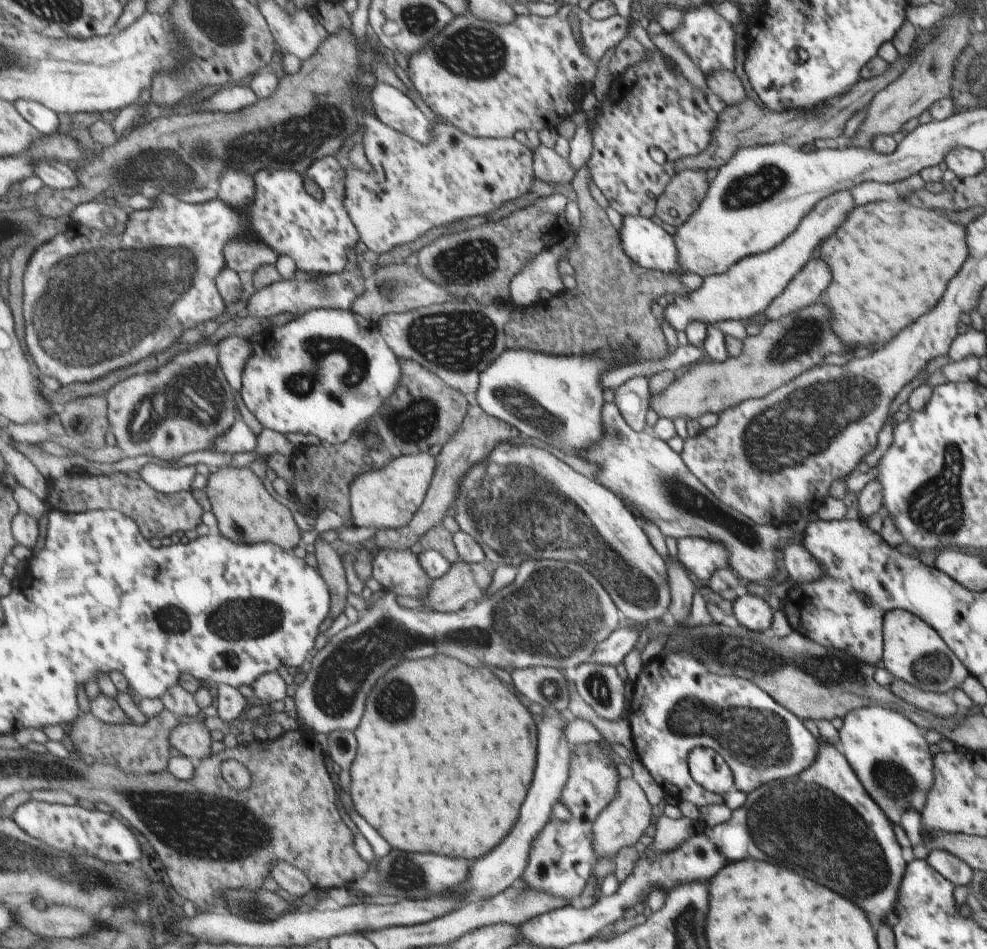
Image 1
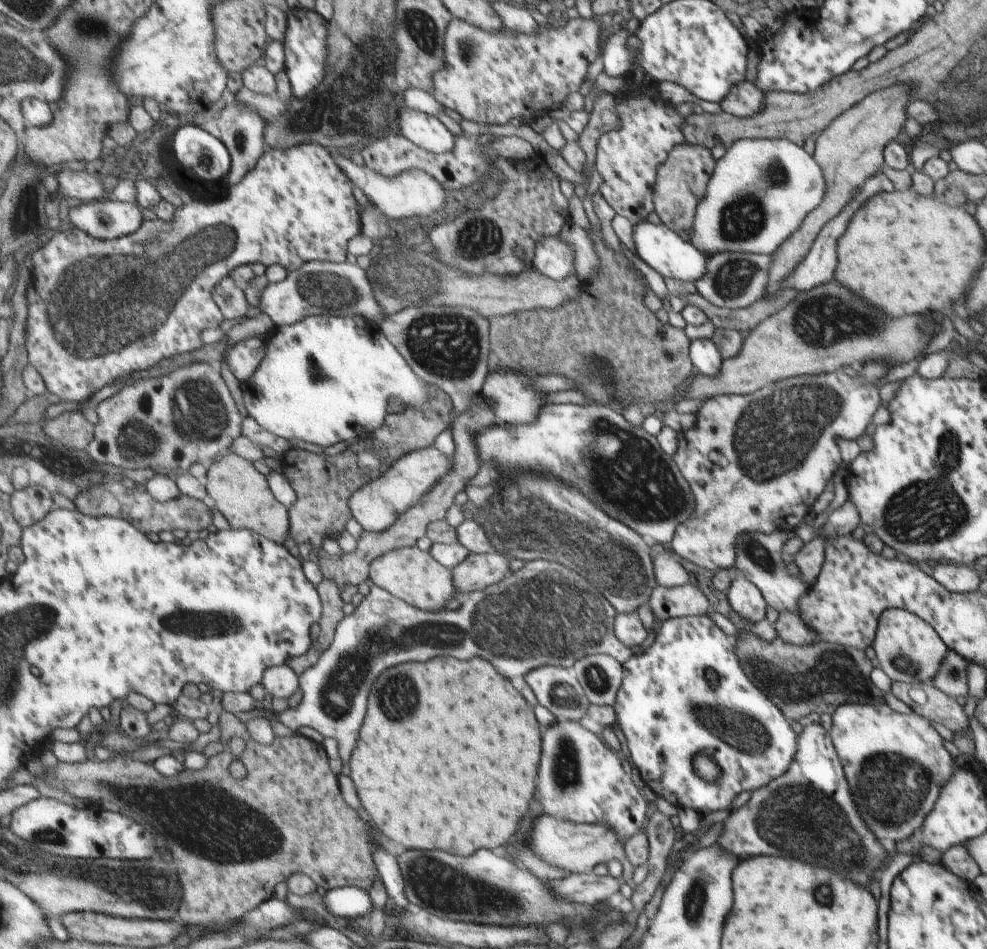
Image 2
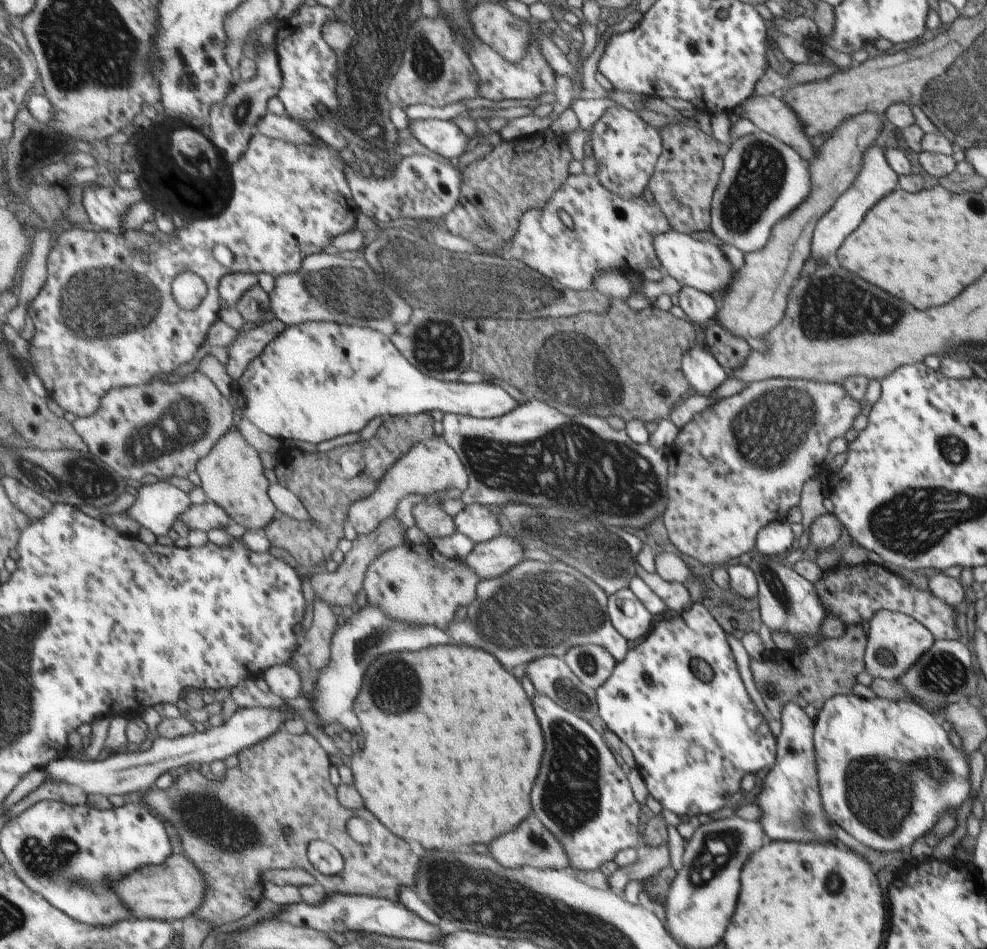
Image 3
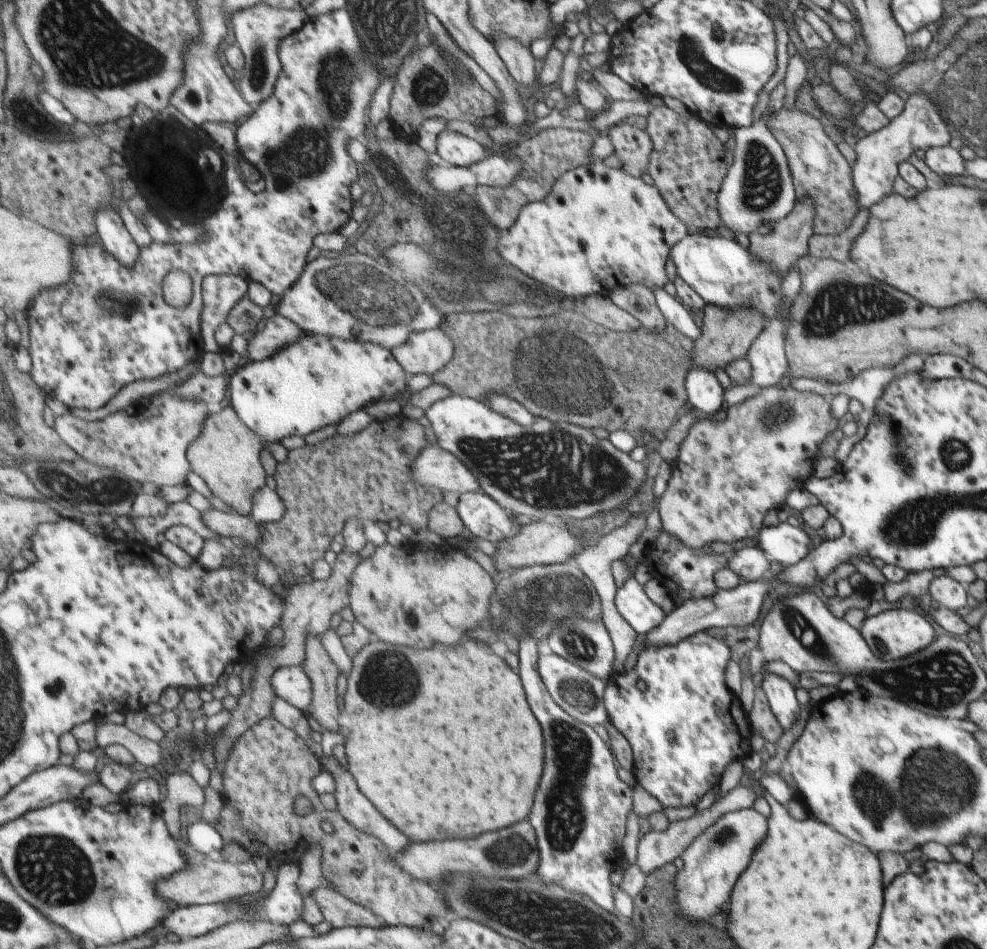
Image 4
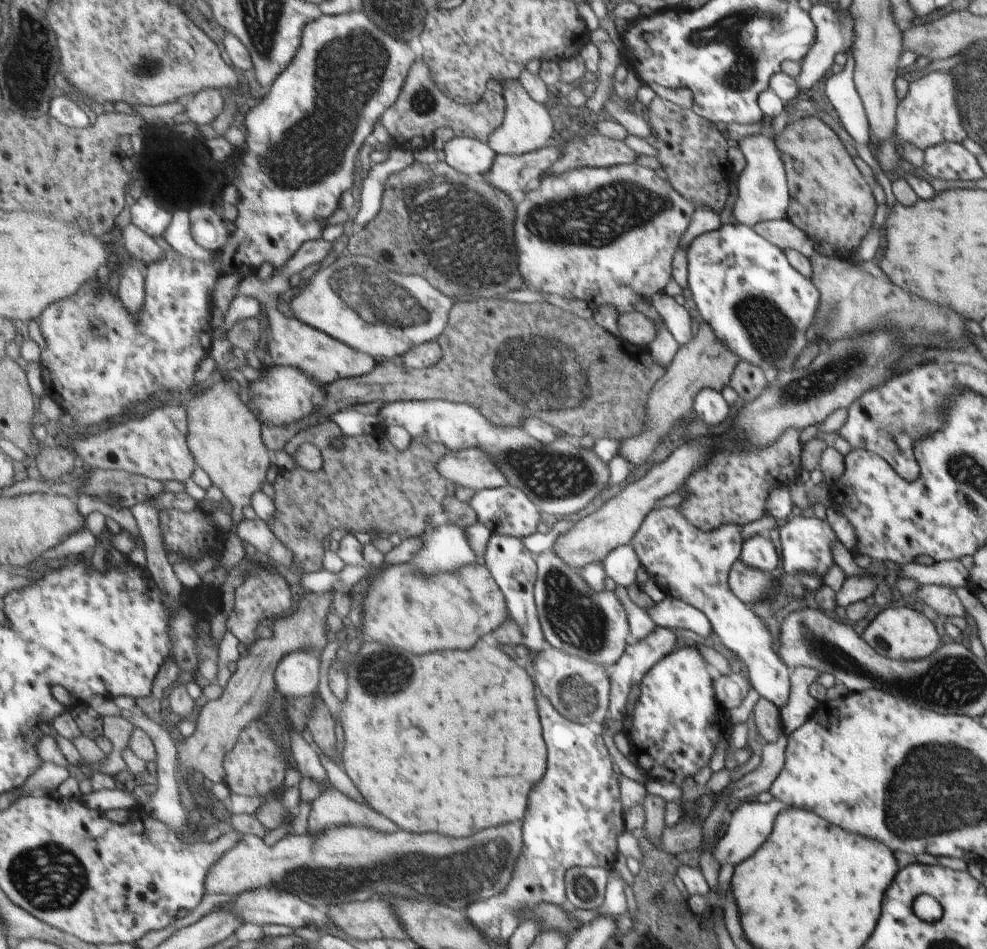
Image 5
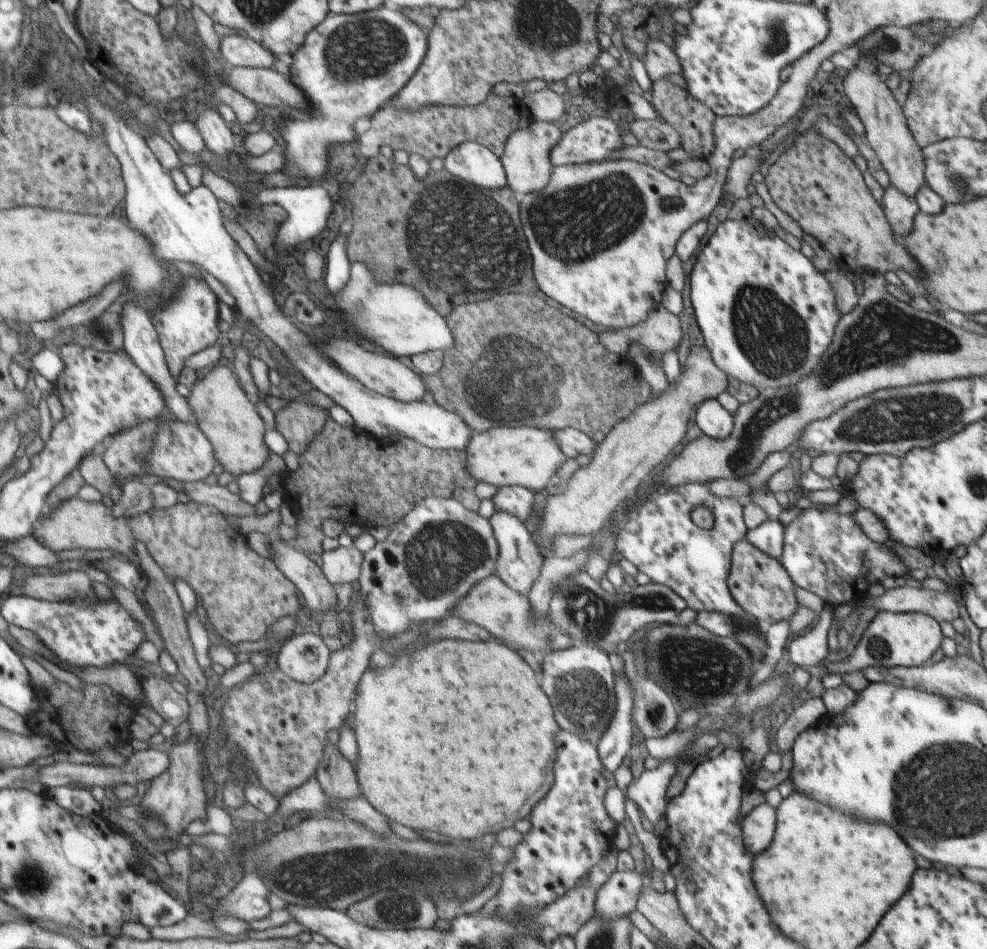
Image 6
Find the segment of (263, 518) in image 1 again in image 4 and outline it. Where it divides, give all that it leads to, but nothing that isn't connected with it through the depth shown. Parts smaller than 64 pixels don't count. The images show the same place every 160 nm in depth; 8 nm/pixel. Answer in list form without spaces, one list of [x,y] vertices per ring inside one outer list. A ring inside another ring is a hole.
[[[228,403],[223,405],[224,412],[211,412],[207,427],[204,428],[203,436],[188,452],[195,473],[203,477],[213,495],[220,497],[227,504],[235,508],[240,515],[251,516],[254,512],[254,500],[256,494],[266,487],[268,480],[267,469],[264,467],[263,451],[264,441],[259,433],[256,433],[248,424],[244,423],[240,414]]]

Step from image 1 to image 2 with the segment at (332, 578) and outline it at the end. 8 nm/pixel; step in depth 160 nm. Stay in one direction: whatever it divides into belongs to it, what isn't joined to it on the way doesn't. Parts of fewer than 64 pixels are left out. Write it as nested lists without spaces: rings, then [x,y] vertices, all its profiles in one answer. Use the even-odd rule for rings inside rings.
[[[324,579],[318,588],[324,604],[323,620],[320,623],[321,635],[308,655],[300,656],[299,659],[294,658],[289,664],[300,676],[319,664],[326,651],[332,647],[338,633],[338,626],[347,618],[346,612],[344,612],[346,598],[342,597],[340,586],[334,580]]]

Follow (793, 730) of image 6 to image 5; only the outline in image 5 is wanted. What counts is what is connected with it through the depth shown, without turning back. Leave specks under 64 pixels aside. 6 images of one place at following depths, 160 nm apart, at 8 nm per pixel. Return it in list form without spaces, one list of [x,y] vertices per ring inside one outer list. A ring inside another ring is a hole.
[[[785,733],[776,742],[764,744],[760,766],[728,786],[729,807],[743,803],[752,794],[759,795],[761,792],[769,791],[770,786],[773,786],[774,780],[784,768],[787,744],[788,735]]]

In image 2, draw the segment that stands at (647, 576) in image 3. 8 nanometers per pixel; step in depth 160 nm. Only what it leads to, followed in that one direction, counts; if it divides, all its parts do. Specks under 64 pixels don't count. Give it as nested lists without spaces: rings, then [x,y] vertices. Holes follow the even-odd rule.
[[[690,582],[672,588],[656,586],[651,589],[649,602],[657,626],[668,618],[700,616],[712,608],[708,598]]]

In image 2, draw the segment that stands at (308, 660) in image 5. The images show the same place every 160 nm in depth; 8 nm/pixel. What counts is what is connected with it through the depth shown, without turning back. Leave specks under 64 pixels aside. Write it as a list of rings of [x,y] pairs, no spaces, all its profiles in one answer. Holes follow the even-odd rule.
[[[289,664],[273,667],[265,675],[263,685],[268,697],[276,696],[276,698],[288,700],[300,690],[300,687],[303,687],[301,677]]]

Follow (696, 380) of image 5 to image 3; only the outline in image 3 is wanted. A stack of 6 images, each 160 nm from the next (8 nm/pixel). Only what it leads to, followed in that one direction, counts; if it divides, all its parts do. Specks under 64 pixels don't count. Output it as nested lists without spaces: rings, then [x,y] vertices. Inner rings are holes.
[[[862,112],[844,120],[843,126],[821,144],[820,156],[809,162],[811,177],[814,178],[811,195],[787,219],[775,225],[767,247],[743,254],[746,263],[736,272],[722,299],[718,300],[715,318],[722,328],[744,340],[750,337],[763,339],[784,320],[791,289],[800,277],[802,264],[810,256],[810,242],[812,234],[815,234],[816,222],[823,219],[835,207],[839,197],[853,186],[856,176],[863,171],[864,154],[875,145],[878,134],[886,130],[887,125],[883,115]]]

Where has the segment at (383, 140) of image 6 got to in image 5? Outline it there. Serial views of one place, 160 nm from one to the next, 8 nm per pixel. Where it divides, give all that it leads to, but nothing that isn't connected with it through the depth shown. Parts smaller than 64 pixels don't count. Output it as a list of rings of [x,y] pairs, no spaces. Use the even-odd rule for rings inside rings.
[[[420,57],[414,64],[412,74],[408,76],[407,86],[398,102],[382,114],[380,122],[390,135],[393,145],[410,149],[411,152],[420,152],[420,149],[436,144],[436,136],[440,136],[444,128],[453,130],[456,137],[474,137],[487,143],[503,127],[506,112],[507,101],[502,94],[496,92],[488,92],[488,100],[484,100],[484,104],[458,104],[448,94],[444,94],[440,86],[436,86],[432,70]]]

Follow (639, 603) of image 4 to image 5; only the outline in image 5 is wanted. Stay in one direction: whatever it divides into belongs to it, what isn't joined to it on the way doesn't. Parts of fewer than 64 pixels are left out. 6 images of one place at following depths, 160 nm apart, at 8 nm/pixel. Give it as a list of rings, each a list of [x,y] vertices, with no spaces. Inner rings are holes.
[[[621,545],[606,556],[601,566],[608,579],[614,580],[617,586],[628,587],[636,582],[636,572],[641,564],[632,546]],[[666,596],[664,601],[648,608],[646,614],[657,627],[691,630],[702,638],[707,638],[713,633],[708,618],[700,610],[673,597]]]

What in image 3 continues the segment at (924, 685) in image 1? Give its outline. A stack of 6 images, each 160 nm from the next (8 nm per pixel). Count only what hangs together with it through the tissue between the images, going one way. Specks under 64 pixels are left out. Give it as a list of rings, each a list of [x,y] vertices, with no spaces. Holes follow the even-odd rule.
[[[884,609],[867,625],[868,649],[864,656],[869,675],[885,680],[899,679],[935,645],[935,636],[926,625],[907,613]]]

